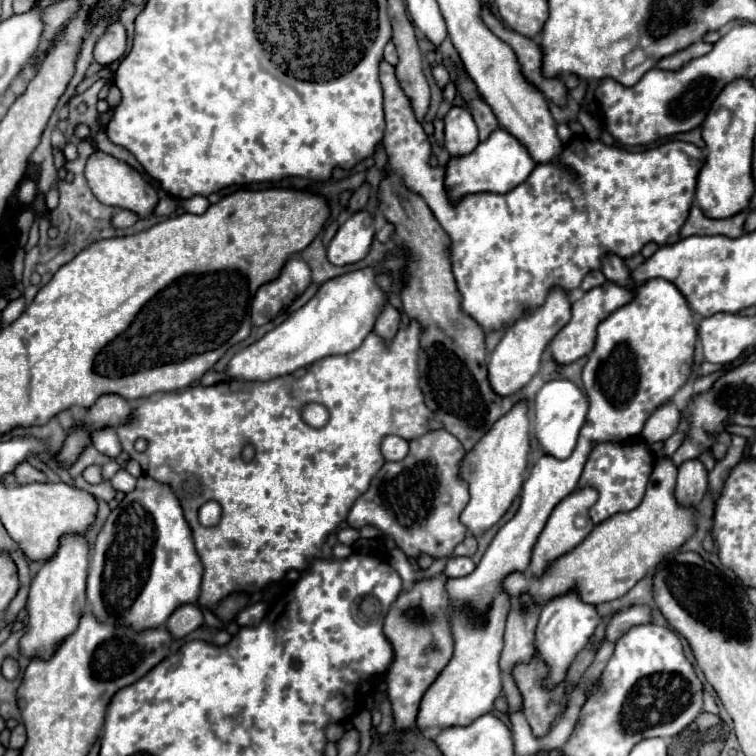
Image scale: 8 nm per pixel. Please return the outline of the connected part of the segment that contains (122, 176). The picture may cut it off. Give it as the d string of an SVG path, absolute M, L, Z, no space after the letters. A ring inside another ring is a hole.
M95 151L85 165L85 177L87 183L93 191L93 195L103 203L103 205L113 205L113 207L121 207L121 209L129 209L133 213L137 213L139 217L147 217L153 213L159 195L157 191L133 169L129 167L125 161L115 159L103 151Z

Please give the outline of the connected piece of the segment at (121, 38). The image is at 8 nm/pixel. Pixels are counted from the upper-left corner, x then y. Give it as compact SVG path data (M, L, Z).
M115 21L107 27L105 35L97 41L95 45L95 61L101 63L101 65L111 65L115 63L117 59L123 57L127 49L127 33L125 33L125 27Z

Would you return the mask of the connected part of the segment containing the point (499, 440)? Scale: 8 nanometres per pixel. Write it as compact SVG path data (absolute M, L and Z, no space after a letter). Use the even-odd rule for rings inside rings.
M523 399L507 415L503 415L485 437L481 437L481 441L475 445L473 451L465 455L461 463L461 477L469 481L471 501L463 509L461 521L475 535L481 535L491 525L495 525L511 507L513 499L519 495L523 485L523 473L527 471L529 441L531 441L529 401Z

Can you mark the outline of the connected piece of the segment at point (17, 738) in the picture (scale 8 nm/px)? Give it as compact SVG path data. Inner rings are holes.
M19 723L13 731L11 731L11 739L9 739L9 749L21 749L25 745L25 727L23 723Z

